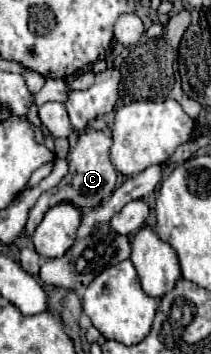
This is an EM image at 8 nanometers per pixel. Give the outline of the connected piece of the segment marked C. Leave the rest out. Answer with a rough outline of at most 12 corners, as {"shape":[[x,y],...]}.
{"shape":[[91,129],[69,151],[69,171],[31,207],[31,239],[47,209],[83,211],[113,193],[111,135]]}

